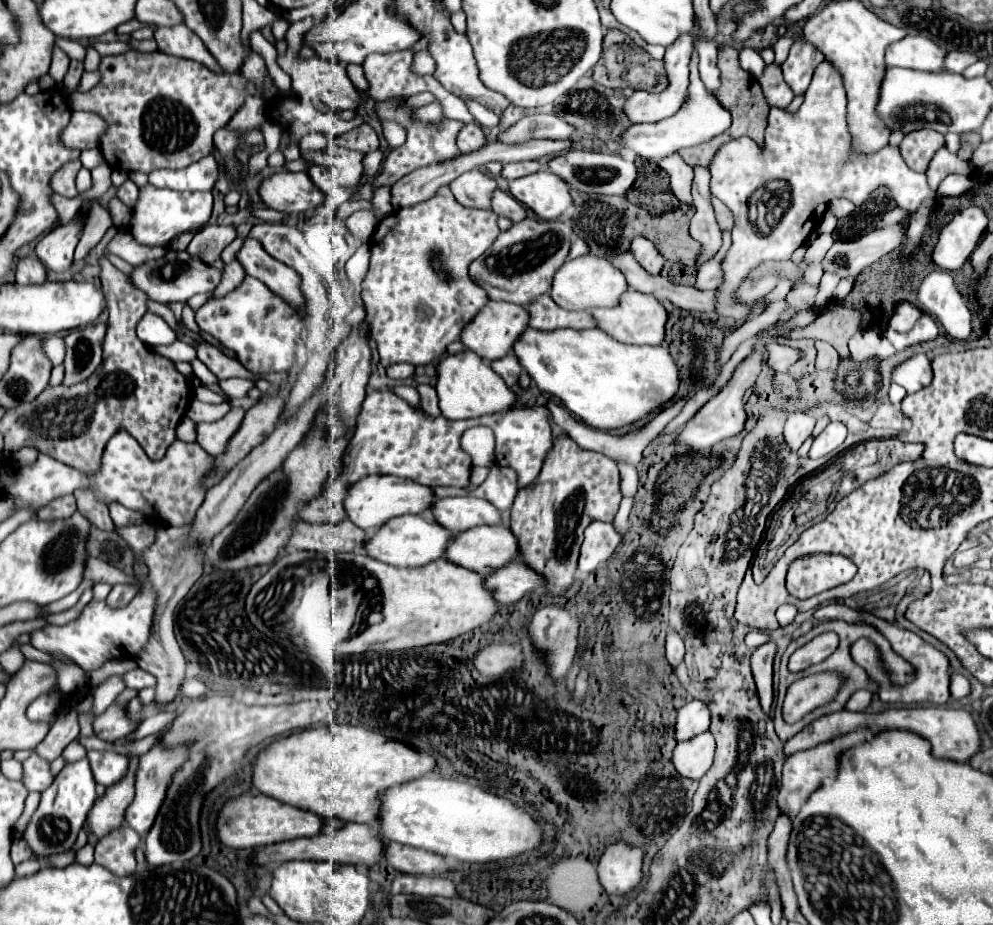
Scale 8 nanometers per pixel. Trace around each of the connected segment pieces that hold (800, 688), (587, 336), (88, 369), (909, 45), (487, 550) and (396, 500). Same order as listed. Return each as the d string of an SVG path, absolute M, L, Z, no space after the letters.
M820 673L800 679L788 689L788 695L784 699L784 719L788 719L788 723L800 721L812 709L830 703L840 691L840 687L840 673Z
M524 329L512 353L540 391L558 397L570 413L602 431L632 425L650 411L660 411L678 391L678 367L664 347L616 343L600 329Z
M92 323L80 329L72 329L66 341L66 377L64 383L72 385L78 381L88 379L94 369L102 363L102 343L106 335L108 323Z
M906 35L886 49L886 65L918 71L940 71L944 53L946 51L942 47L936 47L936 43L930 39Z
M480 525L456 533L444 553L448 561L476 573L500 569L516 555L516 537L504 525Z
M366 475L364 479L360 479L358 483L352 483L346 489L346 497L344 497L344 509L348 519L358 525L360 529L364 529L366 533L376 531L376 527L384 525L388 519L398 517L398 515L406 515L406 513L422 513L432 505L434 493L430 487L420 485L416 481L410 479L402 479L402 477L394 477L394 475Z

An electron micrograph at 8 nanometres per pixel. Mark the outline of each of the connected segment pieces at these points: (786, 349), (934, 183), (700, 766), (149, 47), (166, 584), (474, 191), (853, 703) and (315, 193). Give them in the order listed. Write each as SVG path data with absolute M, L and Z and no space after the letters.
M774 342L766 347L766 353L768 353L768 367L774 371L788 371L788 367L802 357L798 349L787 344L774 344Z
M946 147L938 149L936 155L932 157L932 161L928 163L926 175L928 175L928 185L932 189L936 189L940 185L940 181L950 174L970 175L973 171L971 163L958 159L956 155L948 153Z
M712 733L698 735L696 739L690 739L690 743L676 745L672 755L672 765L682 777L700 779L712 765L714 749L716 741L712 739Z
M130 39L128 45L134 49L134 51L142 51L142 53L152 53L158 49L156 45L156 39L144 39L144 41L138 41L138 39Z
M188 525L158 529L156 541L142 553L144 561L148 563L148 569L150 569L150 583L152 583L152 589L156 591L156 603L154 603L154 621L152 621L150 639L148 639L146 647L138 653L136 663L140 667L144 667L146 671L152 671L152 675L156 675L156 679L158 679L156 697L154 697L156 705L168 705L178 697L180 685L184 681L184 671L186 671L186 659L180 651L176 637L174 637L174 611L176 611L178 603L184 599L184 595L188 593L188 589L202 575L202 563L198 559L198 553L202 549L186 545L188 531L190 531Z
M480 169L466 171L464 175L450 183L450 191L462 205L478 209L490 209L490 195L496 187L498 187L496 181L490 179L488 173L482 173Z
M856 691L848 703L846 703L846 709L848 711L864 711L872 701L872 693L870 691Z
M304 171L274 173L262 181L258 193L266 207L286 213L308 211L324 203L324 193L310 181Z

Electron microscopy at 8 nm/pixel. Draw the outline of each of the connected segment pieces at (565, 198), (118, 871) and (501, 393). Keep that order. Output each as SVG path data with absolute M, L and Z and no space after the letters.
M538 171L536 175L512 181L510 195L544 221L558 219L558 215L562 215L572 205L566 181L550 171Z
M122 825L96 843L94 863L106 867L116 877L128 877L136 873L134 851L142 845L142 837L130 827Z
M462 351L456 355L446 355L436 365L436 393L440 399L442 415L448 419L470 419L478 415L490 415L492 411L506 411L514 405L516 395L506 387L506 383L492 371L490 363L472 355L472 351Z

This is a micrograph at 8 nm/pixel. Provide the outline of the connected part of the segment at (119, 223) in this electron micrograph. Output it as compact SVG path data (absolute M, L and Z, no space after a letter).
M112 197L112 199L108 201L108 211L110 211L112 223L114 223L116 227L128 227L128 225L130 225L132 211L130 211L130 207L126 207L124 203L120 203L120 199Z

